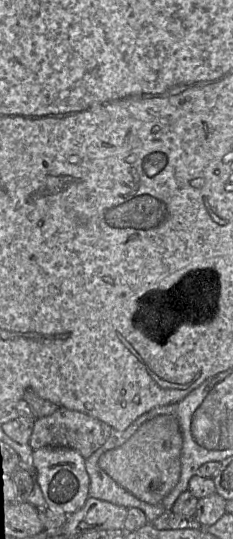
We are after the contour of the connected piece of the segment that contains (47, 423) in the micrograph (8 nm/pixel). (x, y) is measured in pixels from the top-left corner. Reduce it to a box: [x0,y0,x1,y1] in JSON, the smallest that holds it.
[29,407,112,459]

